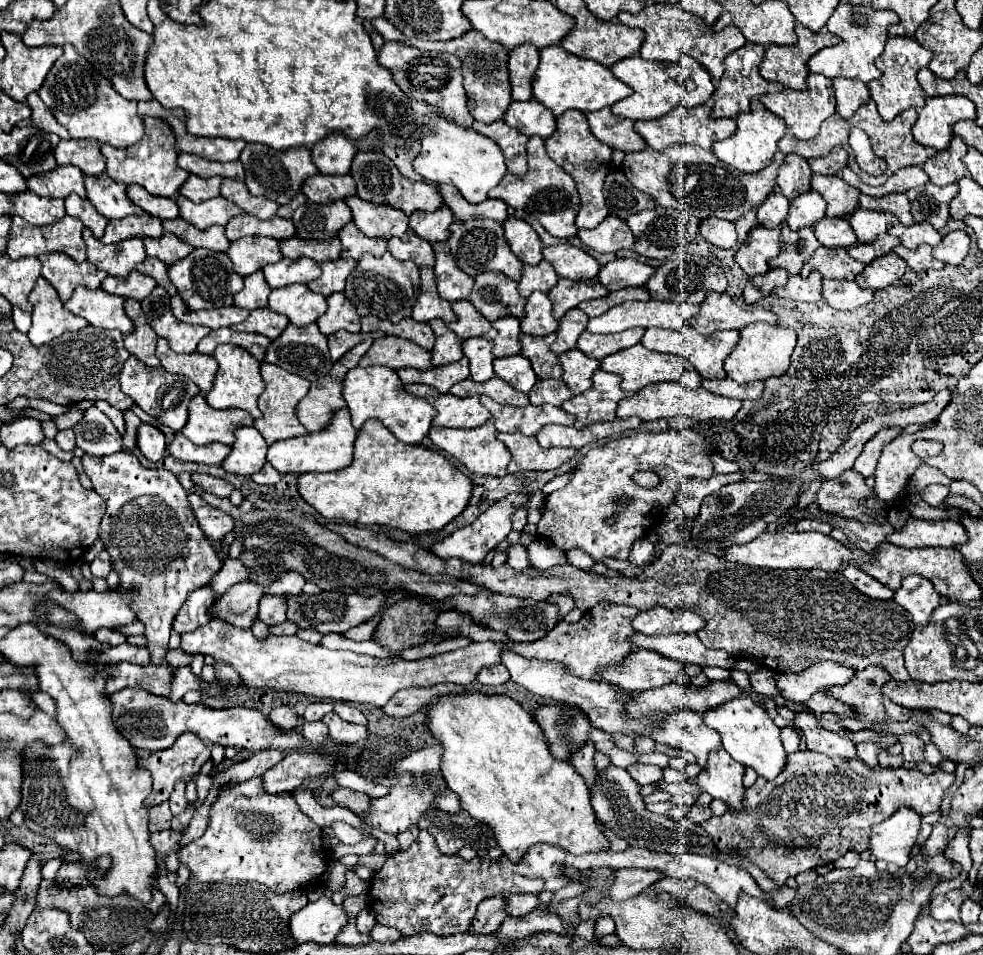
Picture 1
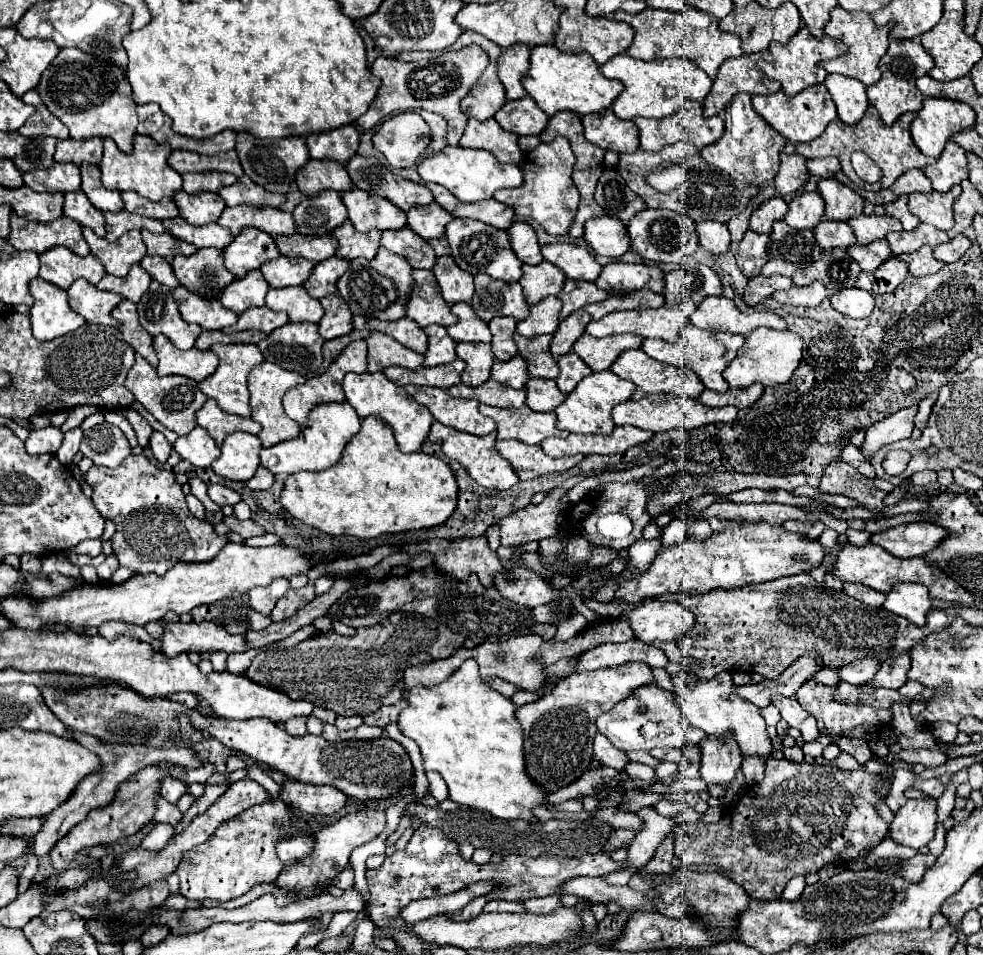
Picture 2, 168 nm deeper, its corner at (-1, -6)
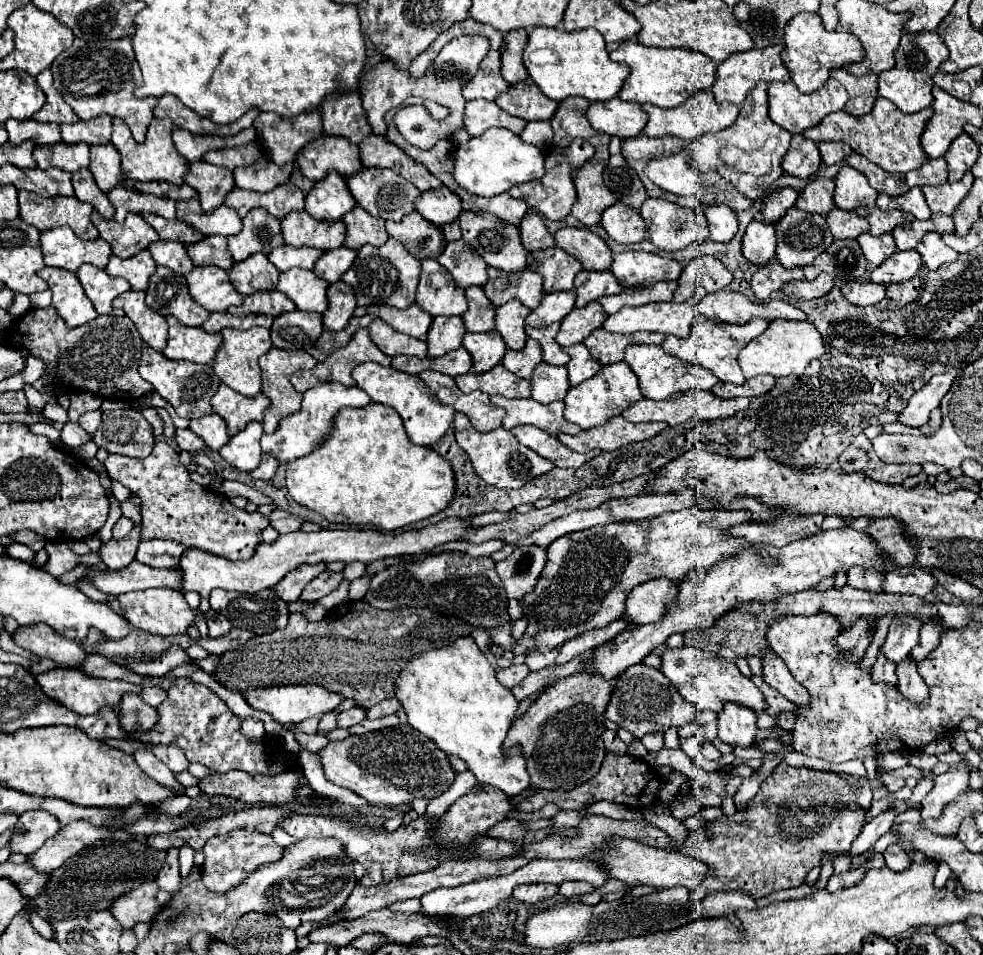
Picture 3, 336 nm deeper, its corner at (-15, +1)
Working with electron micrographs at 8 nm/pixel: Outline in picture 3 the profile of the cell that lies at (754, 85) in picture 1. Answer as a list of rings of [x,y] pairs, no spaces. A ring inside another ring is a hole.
[[[772,45],[772,47],[766,47],[766,49],[750,49],[750,51],[734,53],[732,57],[728,57],[718,67],[718,71],[716,71],[716,83],[712,85],[712,93],[714,93],[714,99],[718,103],[740,105],[746,99],[748,91],[758,81],[766,81],[766,83],[782,81],[782,83],[786,83],[788,79],[790,79],[788,69],[782,65],[782,59],[780,59],[780,45]]]

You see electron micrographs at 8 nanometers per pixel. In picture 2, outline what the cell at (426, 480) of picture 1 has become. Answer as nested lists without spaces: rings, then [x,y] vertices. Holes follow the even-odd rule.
[[[376,416],[362,420],[358,434],[346,444],[336,466],[330,466],[330,470],[320,470],[320,472],[290,474],[284,480],[284,488],[280,492],[282,508],[296,520],[326,534],[348,534],[362,540],[376,538],[380,534],[440,526],[454,512],[456,500],[458,500],[458,484],[450,466],[444,460],[424,452],[412,452],[412,454],[402,452],[394,442],[390,426]]]

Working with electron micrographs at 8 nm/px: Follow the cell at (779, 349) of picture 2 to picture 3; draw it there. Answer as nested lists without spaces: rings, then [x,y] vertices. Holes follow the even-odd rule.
[[[776,319],[768,325],[768,329],[752,339],[738,355],[738,363],[740,369],[744,373],[746,379],[768,373],[774,377],[782,377],[782,375],[802,375],[806,365],[812,359],[818,359],[826,353],[824,343],[822,343],[822,335],[816,331],[816,327],[808,321],[782,321]]]

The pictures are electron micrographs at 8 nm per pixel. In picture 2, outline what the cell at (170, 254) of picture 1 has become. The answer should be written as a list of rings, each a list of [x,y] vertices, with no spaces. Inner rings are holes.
[[[142,230],[142,238],[144,238],[144,244],[146,244],[150,256],[162,256],[166,260],[172,260],[176,254],[190,256],[190,254],[196,252],[194,244],[182,242],[182,240],[174,238],[174,236],[170,236],[168,232],[164,232],[164,234],[152,234],[148,230]]]

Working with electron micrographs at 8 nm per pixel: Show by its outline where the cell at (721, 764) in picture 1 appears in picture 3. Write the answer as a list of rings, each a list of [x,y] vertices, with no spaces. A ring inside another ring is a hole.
[[[726,703],[724,711],[718,715],[718,739],[730,747],[752,747],[758,733],[756,713],[746,707],[736,707],[736,703]]]

